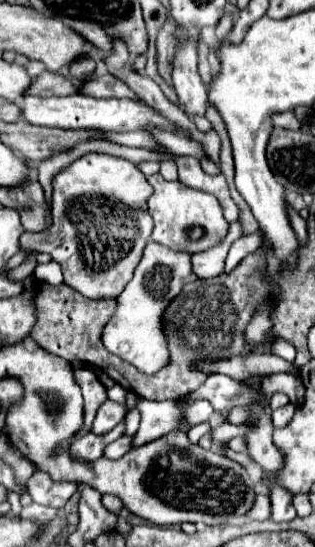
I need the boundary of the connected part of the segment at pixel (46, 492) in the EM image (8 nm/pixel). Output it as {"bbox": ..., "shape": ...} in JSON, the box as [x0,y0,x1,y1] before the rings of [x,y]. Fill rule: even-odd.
{"bbox":[26,470,76,508],"shape":[[[42,470],[34,472],[34,476],[26,482],[26,488],[30,490],[34,502],[52,508],[62,508],[70,496],[76,494],[76,482],[54,482]]]}

